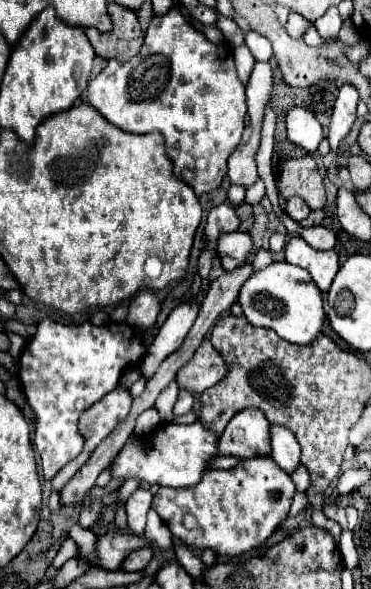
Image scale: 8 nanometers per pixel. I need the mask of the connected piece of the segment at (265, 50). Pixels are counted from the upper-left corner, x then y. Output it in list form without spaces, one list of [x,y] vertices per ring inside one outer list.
[[[247,32],[245,44],[257,60],[269,60],[271,58],[271,42],[265,36],[261,36],[257,32]]]

